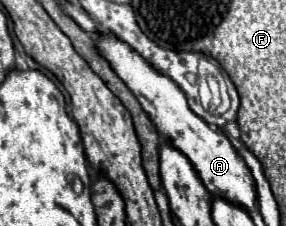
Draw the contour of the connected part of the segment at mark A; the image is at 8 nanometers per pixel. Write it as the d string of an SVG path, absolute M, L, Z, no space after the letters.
M111 34L97 36L97 48L101 54L109 60L117 76L129 86L129 90L137 96L143 110L151 116L153 124L157 126L157 132L169 140L175 148L179 148L195 166L201 182L213 196L223 196L229 202L235 202L247 210L251 210L257 204L257 192L253 184L253 176L249 168L245 166L243 158L237 154L237 150L231 146L229 138L213 130L203 118L199 118L189 106L187 98L181 92L181 88L167 76L159 74L145 58L141 58L133 48L129 48L125 42L117 40Z

